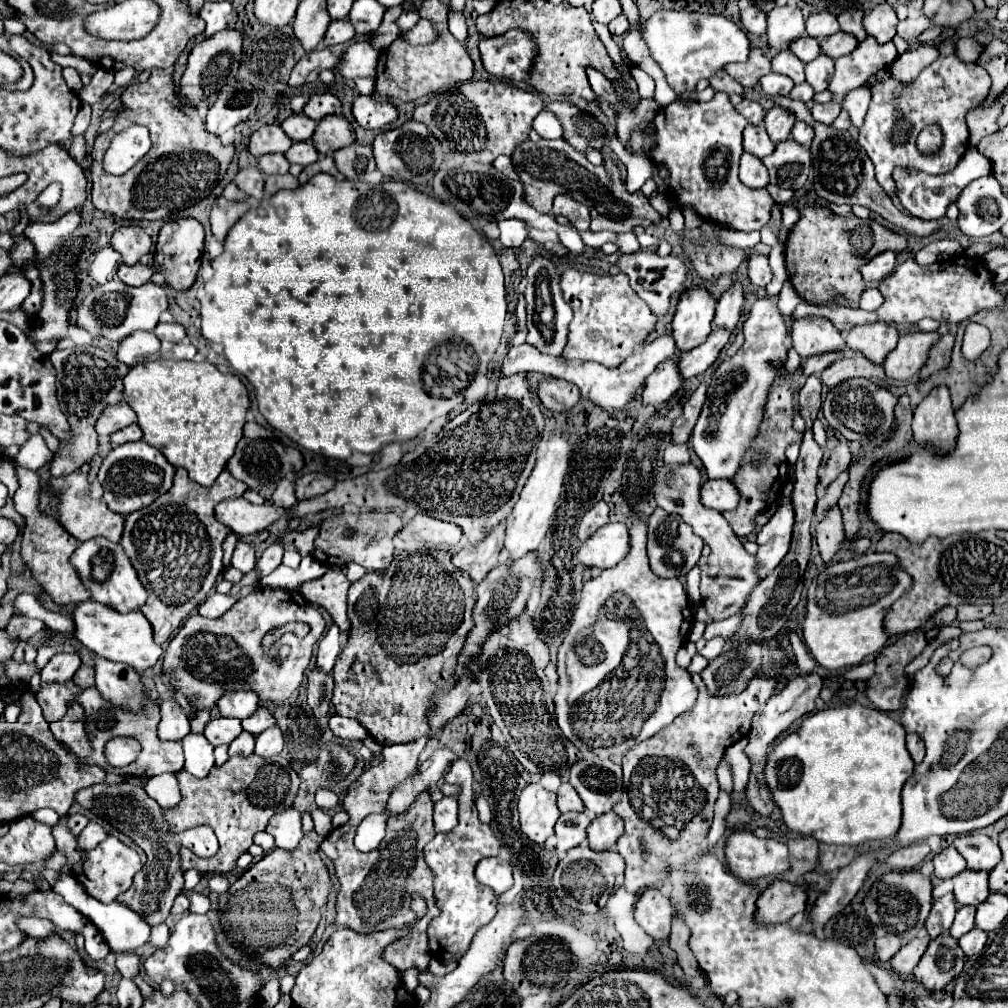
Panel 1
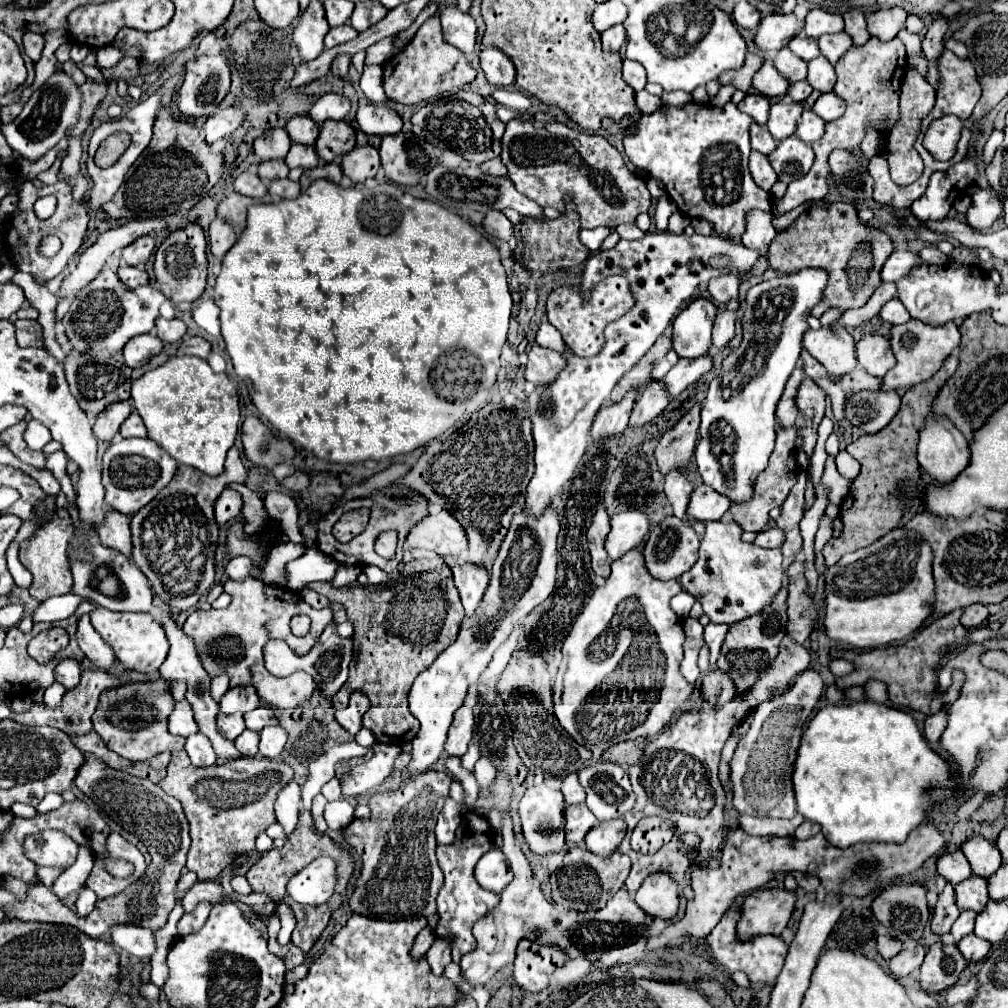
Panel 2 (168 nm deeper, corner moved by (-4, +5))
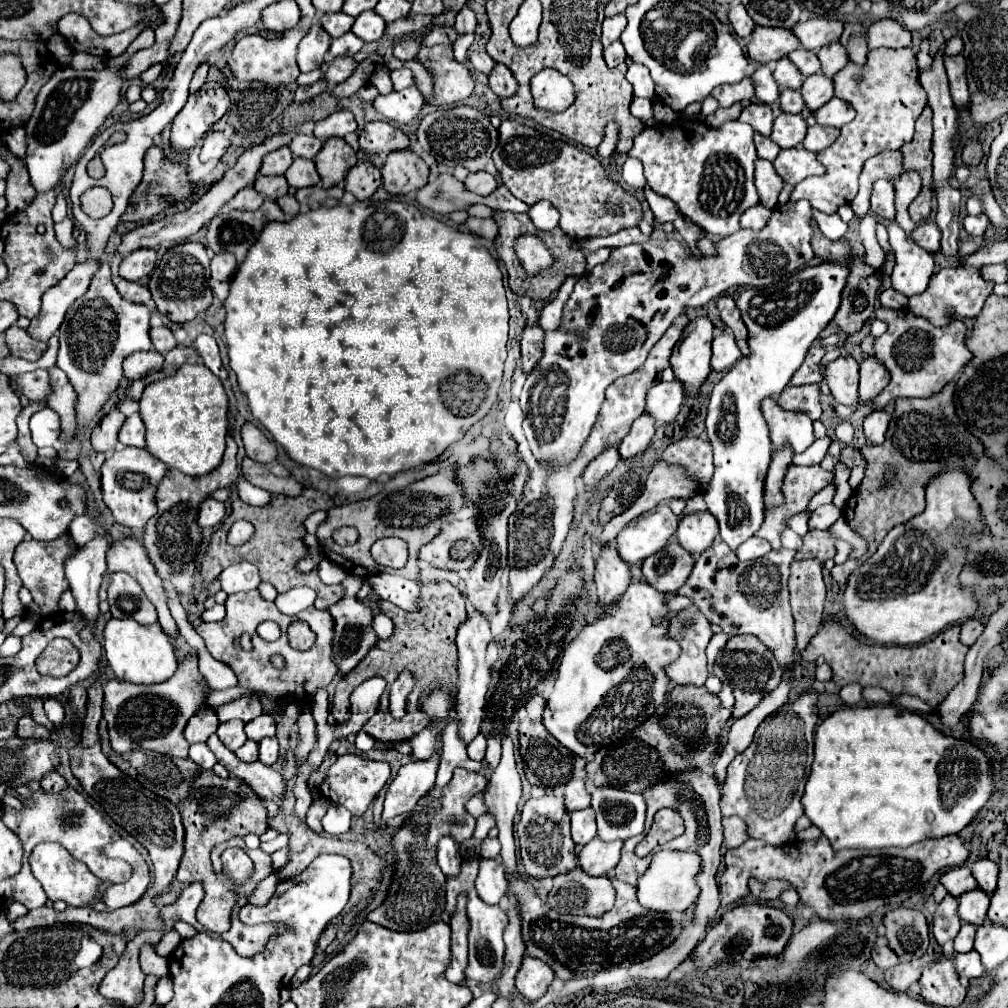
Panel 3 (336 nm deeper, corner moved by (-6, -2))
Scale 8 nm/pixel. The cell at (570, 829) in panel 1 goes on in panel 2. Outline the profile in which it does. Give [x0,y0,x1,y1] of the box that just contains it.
[564,804,598,844]

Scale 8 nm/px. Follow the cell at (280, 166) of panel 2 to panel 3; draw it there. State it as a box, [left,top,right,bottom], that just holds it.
[254,177,288,199]

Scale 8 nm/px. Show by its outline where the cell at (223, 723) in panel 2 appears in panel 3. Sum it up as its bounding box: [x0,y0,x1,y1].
[218,719,246,751]

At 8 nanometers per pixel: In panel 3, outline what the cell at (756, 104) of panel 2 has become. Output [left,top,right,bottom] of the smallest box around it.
[738,103,772,135]

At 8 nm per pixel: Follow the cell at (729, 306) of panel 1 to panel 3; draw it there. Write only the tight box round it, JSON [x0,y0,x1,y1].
[712,331,742,371]

